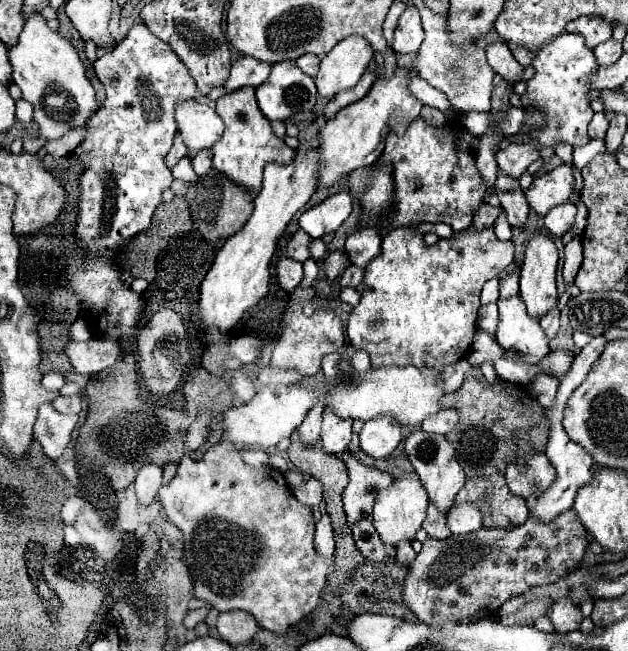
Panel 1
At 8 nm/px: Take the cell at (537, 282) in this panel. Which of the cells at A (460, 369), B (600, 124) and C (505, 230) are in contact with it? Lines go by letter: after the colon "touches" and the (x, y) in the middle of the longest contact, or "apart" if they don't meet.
A: apart
B: apart
C: apart

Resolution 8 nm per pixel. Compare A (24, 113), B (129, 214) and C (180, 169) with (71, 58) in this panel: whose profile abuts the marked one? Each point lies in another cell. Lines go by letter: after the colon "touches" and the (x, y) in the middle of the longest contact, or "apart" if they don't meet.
A: touches (31, 105)
B: touches (91, 116)
C: apart

